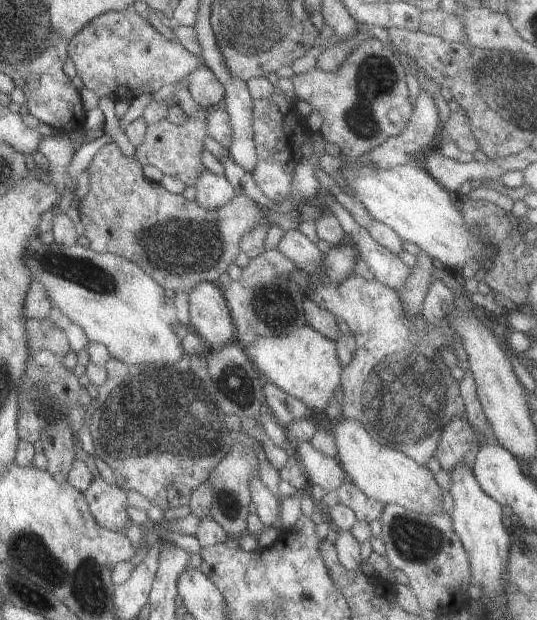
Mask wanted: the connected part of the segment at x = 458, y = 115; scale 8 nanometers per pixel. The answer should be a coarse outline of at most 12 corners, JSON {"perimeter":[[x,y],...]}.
{"perimeter":[[449,101],[451,115],[439,129],[435,147],[453,141],[461,153],[479,155],[467,113]]}

